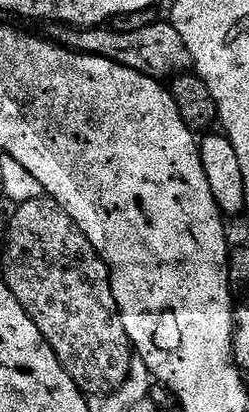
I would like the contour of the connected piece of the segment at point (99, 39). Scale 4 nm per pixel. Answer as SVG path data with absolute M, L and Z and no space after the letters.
M158 20L147 24L147 28L135 28L134 30L128 28L109 30L113 28L100 26L82 28L64 24L53 24L48 29L48 41L56 42L65 50L75 50L79 54L103 56L115 64L123 64L135 72L145 74L148 78L172 80L177 75L186 73L193 64L191 52L187 52L187 48L183 44L183 36L179 36L179 32L175 32L173 23L169 20L165 20L165 22Z

